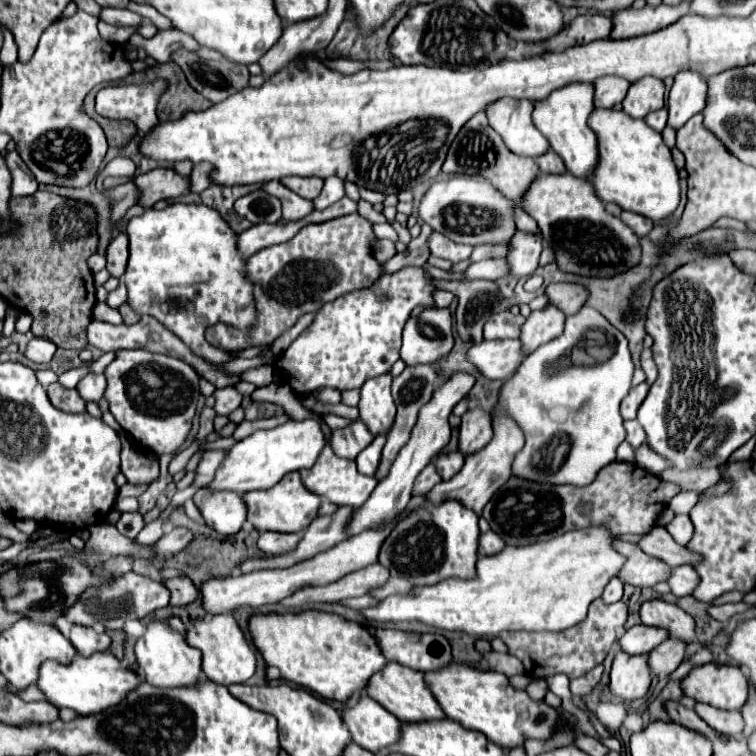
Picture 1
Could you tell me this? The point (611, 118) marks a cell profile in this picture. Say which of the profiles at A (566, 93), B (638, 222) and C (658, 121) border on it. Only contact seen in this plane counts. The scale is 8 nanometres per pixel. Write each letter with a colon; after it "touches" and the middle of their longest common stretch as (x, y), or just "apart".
A: touches (598, 142)
B: touches (639, 214)
C: touches (651, 126)

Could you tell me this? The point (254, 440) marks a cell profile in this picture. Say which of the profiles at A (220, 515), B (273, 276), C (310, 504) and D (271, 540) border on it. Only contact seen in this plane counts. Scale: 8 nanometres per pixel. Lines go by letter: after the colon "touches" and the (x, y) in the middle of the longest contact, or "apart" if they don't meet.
A: touches (223, 490)
B: apart
C: touches (275, 483)
D: apart

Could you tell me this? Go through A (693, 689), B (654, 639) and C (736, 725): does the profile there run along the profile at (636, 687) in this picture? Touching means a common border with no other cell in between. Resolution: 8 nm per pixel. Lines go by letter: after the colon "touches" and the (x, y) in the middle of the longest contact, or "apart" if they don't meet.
A: apart
B: touches (631, 654)
C: apart

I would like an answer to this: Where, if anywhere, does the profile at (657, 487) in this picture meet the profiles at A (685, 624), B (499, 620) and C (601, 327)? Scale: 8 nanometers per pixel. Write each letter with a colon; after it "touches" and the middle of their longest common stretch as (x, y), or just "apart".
A: apart
B: touches (562, 534)
C: touches (563, 483)

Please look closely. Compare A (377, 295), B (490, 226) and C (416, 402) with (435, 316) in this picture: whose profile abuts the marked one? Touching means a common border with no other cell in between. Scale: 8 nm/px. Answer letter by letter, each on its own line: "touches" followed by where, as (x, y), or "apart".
A: touches (401, 337)
B: apart
C: touches (422, 363)

